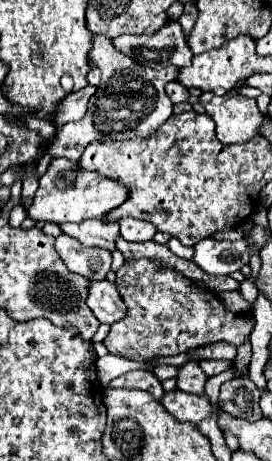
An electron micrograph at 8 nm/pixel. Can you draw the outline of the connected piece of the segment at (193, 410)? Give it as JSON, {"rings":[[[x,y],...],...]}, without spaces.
{"rings":[[[167,391],[161,397],[161,405],[177,419],[177,421],[189,421],[189,423],[199,423],[201,419],[209,417],[213,411],[213,405],[209,403],[207,397],[199,395],[187,395],[185,391]]]}

